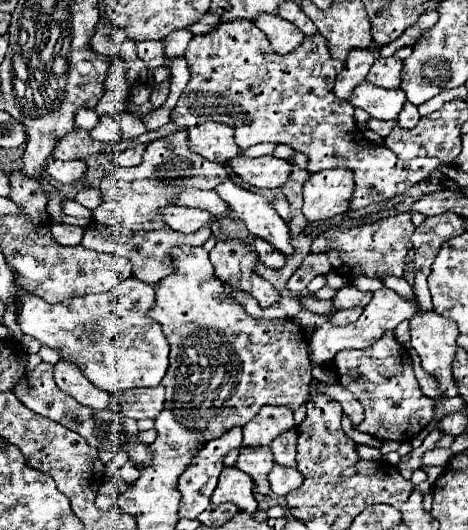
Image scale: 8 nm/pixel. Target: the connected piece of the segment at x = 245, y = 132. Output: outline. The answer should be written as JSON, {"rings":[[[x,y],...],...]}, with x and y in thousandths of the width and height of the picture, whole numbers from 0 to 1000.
{"rings":[[[521,36],[479,40],[470,43],[462,58],[444,66],[419,66],[406,74],[397,89],[397,115],[406,130],[406,153],[393,164],[376,202],[363,213],[363,225],[376,236],[397,240],[397,243],[410,236],[440,232],[440,228],[466,228],[466,232],[491,236],[500,243],[500,266],[517,285],[560,266],[590,266],[590,270],[620,274],[628,285],[658,292],[662,326],[718,315],[718,311],[744,311],[748,319],[756,319],[756,342],[761,342],[748,394],[774,394],[791,383],[855,368],[872,353],[897,342],[910,342],[919,326],[936,319],[940,304],[932,304],[927,296],[923,300],[893,296],[880,304],[855,304],[829,277],[803,274],[786,266],[774,251],[761,251],[765,236],[752,221],[756,213],[752,198],[744,191],[726,191],[709,175],[714,149],[735,126],[735,119],[705,108],[701,77],[684,62],[650,70],[641,92],[607,108],[594,108],[581,85],[573,85],[573,74],[564,70],[564,62],[556,62],[556,55],[538,47],[538,40],[521,40]]]}

